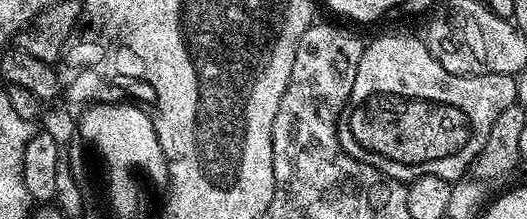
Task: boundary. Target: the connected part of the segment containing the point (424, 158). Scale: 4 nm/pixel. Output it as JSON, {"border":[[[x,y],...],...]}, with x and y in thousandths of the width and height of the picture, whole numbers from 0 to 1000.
{"border":[[[698,420],[683,452],[668,447],[651,502],[641,580],[657,703],[755,826],[765,826],[767,804],[774,804],[776,826],[797,804],[871,826],[922,667],[922,639],[903,639],[903,548],[896,548],[888,493],[873,493],[873,475],[858,475],[858,457],[835,457],[835,438],[782,438],[782,420]]]}

